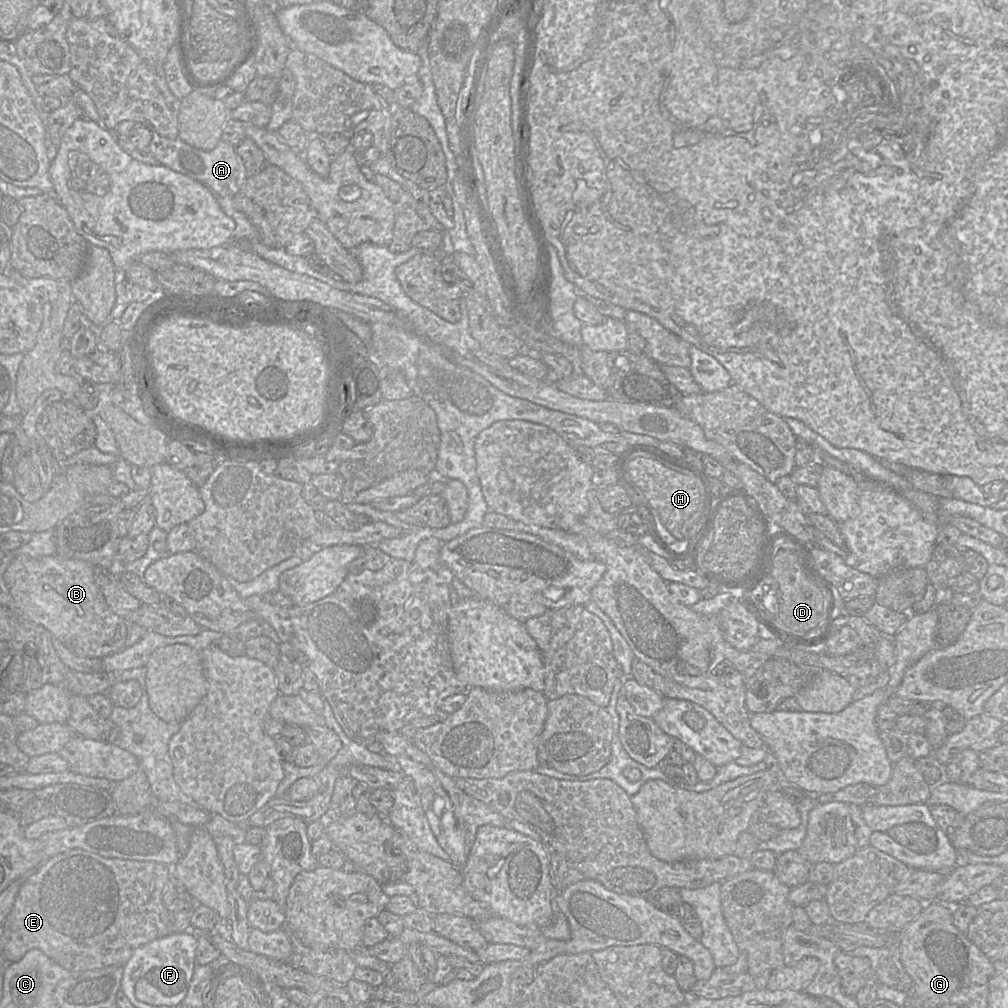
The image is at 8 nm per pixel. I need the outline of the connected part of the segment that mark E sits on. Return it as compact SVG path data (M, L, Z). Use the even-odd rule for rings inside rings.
M79 848L51 857L35 871L24 875L26 881L3 923L7 943L2 954L13 963L30 950L40 949L72 973L125 965L138 947L175 933L173 913L162 902L162 894L170 884L171 866L174 865L107 858Z

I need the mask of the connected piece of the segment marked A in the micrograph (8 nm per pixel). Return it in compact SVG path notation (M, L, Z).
M133 120L122 121L111 131L116 138L119 136L127 136L130 138L131 130L134 127L141 126L146 127L151 132L149 148L161 165L201 182L215 196L233 197L246 182L248 175L242 158L237 154L234 146L222 140L220 140L213 150L204 151L188 145L179 137L169 139L159 135L149 122L136 122Z

